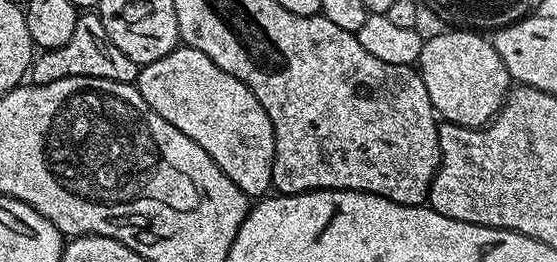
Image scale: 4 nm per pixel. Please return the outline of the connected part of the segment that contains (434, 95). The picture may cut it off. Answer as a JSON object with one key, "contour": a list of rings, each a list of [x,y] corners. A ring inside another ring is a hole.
{"contour":[[[445,29],[441,33],[445,39],[436,39],[434,34],[428,36],[433,43],[425,39],[429,47],[422,42],[425,55],[419,53],[416,61],[423,85],[427,85],[427,97],[444,122],[484,127],[496,117],[511,90],[507,66],[484,34],[473,29]]]}

